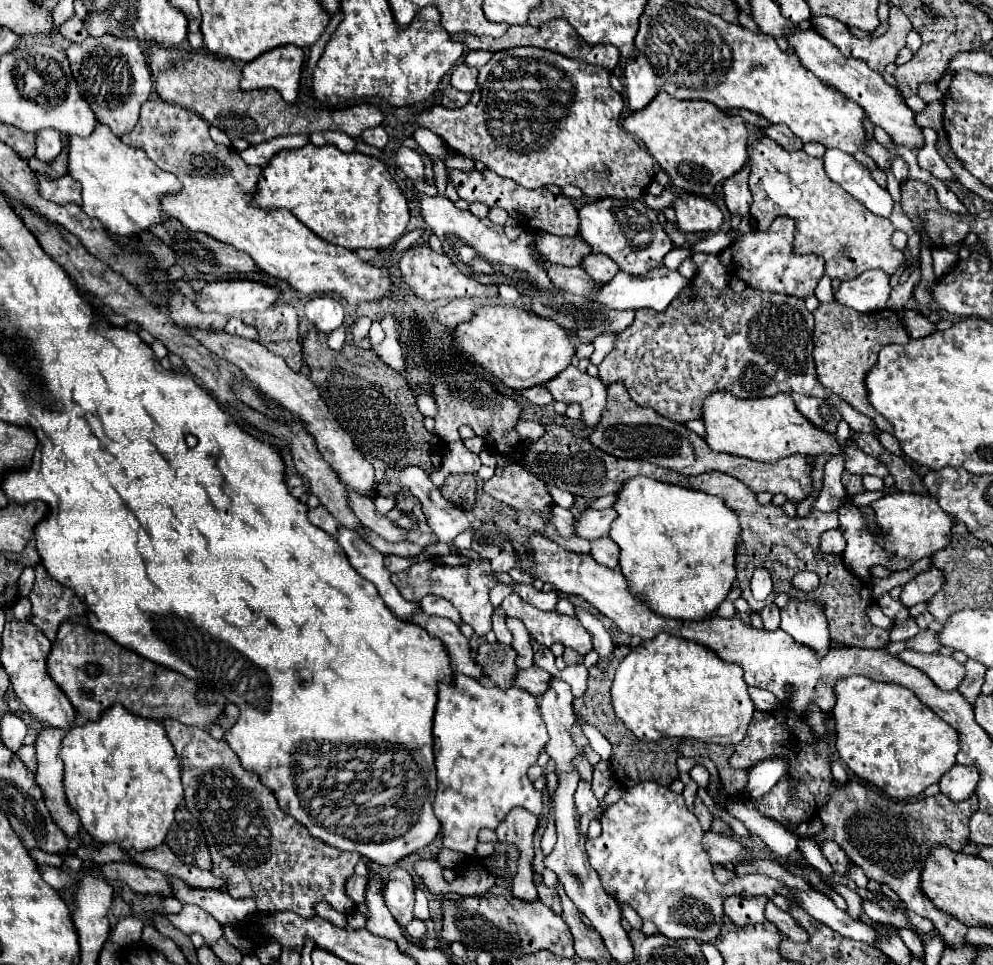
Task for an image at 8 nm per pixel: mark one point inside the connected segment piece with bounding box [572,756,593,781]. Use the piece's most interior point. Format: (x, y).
(580, 762)

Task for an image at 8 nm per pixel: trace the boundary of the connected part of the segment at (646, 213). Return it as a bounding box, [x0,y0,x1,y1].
[579,199,675,275]

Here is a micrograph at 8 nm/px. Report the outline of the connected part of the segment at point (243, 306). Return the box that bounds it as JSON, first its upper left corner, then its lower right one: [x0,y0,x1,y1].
[197,281,279,317]

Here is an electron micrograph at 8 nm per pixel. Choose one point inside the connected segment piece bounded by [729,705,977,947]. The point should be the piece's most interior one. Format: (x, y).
(890, 840)

